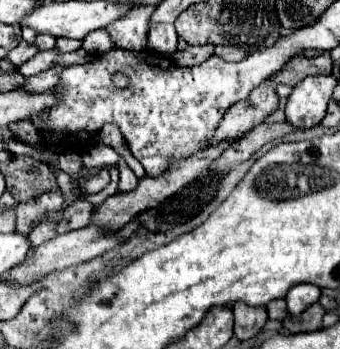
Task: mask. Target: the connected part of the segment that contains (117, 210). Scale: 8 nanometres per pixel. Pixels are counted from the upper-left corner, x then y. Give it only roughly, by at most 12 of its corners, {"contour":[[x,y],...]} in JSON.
{"contour":[[231,145],[201,149],[115,193],[91,223],[121,229],[183,189]]}

